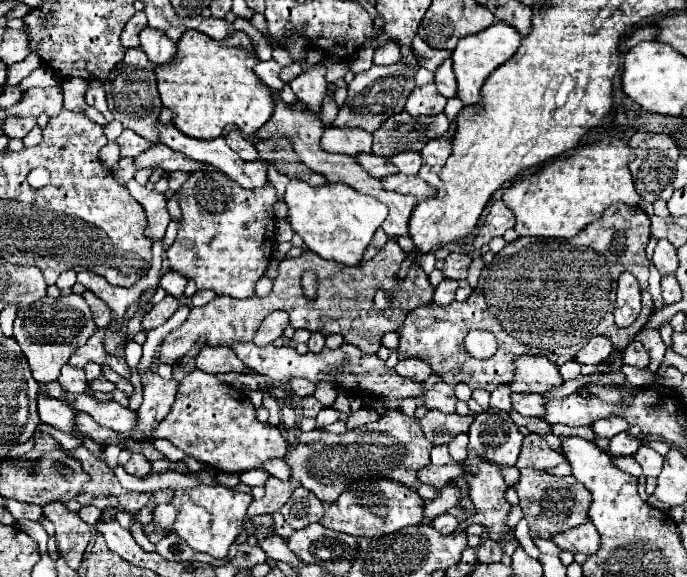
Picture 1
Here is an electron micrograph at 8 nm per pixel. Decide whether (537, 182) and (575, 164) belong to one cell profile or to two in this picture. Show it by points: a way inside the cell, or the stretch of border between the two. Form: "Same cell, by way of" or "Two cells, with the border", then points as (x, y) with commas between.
Same cell, by way of (544, 186), (558, 181)

